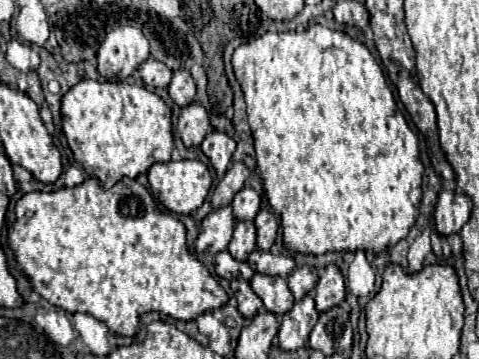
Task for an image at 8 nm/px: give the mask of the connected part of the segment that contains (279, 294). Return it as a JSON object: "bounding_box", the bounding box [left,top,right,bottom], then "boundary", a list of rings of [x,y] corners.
{"bounding_box":[251,273,295,315],"boundary":[[[255,273],[253,279],[251,279],[251,287],[263,299],[265,309],[271,311],[271,313],[283,315],[295,303],[293,293],[287,287],[287,281],[283,277],[271,277],[271,275]]]}

